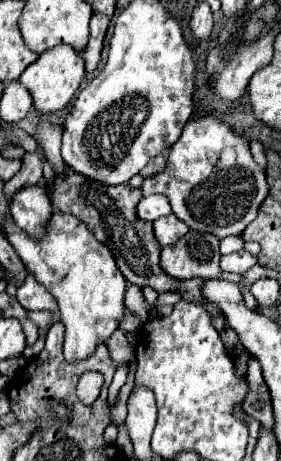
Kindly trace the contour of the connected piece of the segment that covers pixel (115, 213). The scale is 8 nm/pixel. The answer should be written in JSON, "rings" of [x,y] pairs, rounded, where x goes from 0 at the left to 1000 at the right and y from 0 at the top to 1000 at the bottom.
{"rings":[[[242,377],[228,386],[192,390],[192,412],[171,412],[185,447],[214,460],[263,464],[285,473],[320,499],[335,499],[342,516],[391,534],[413,573],[441,603],[463,616],[484,616],[498,625],[534,620],[555,633],[626,633],[641,612],[619,603],[598,603],[584,586],[569,586],[569,529],[548,516],[541,486],[512,482],[484,469],[484,443],[505,430],[498,408],[463,408],[448,399],[427,403],[356,403],[342,395],[313,395],[313,386],[285,386],[278,377]]]}

